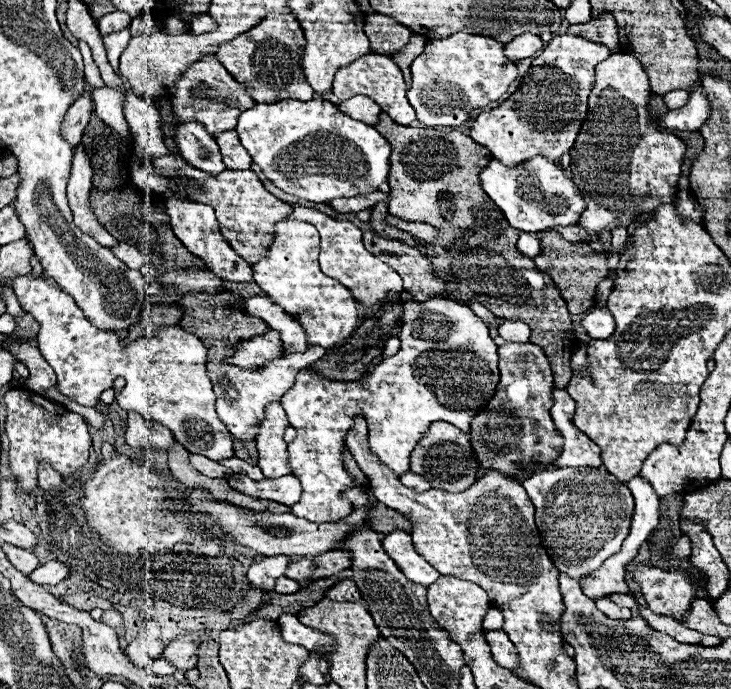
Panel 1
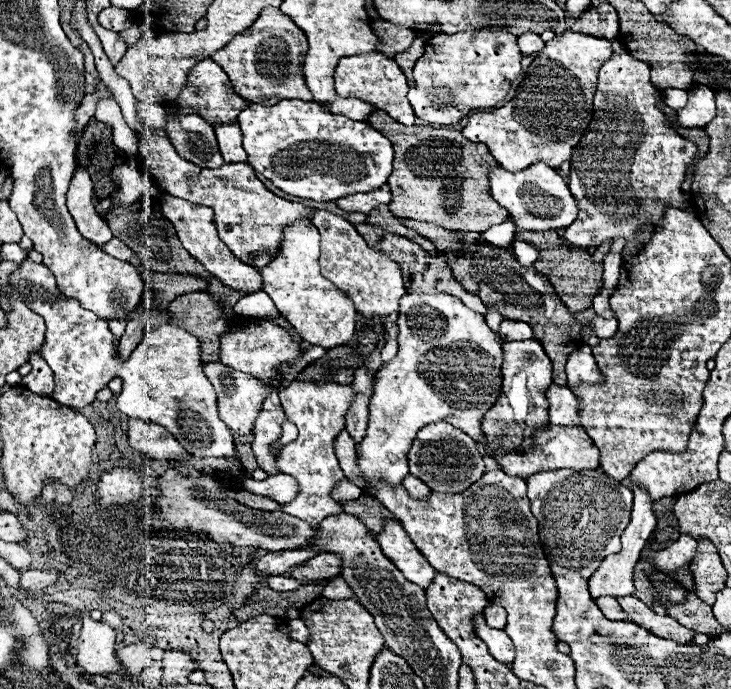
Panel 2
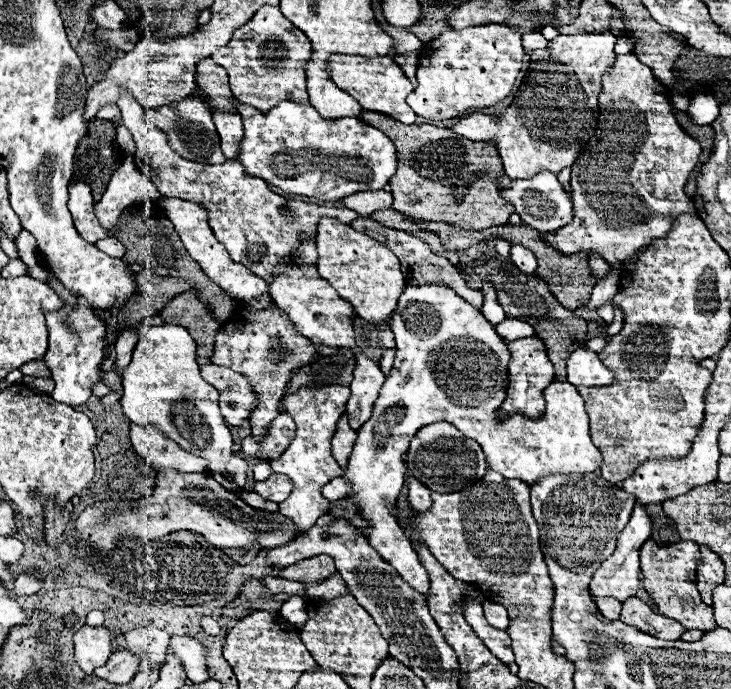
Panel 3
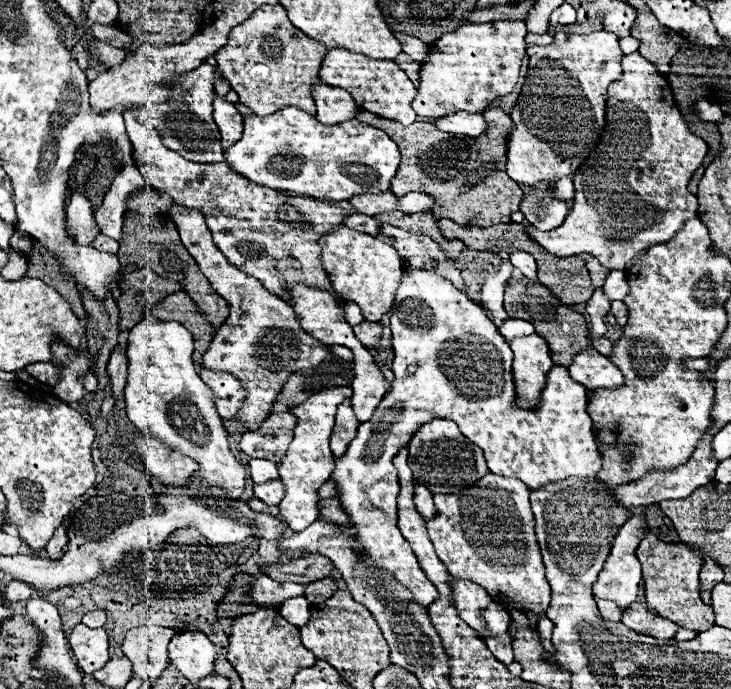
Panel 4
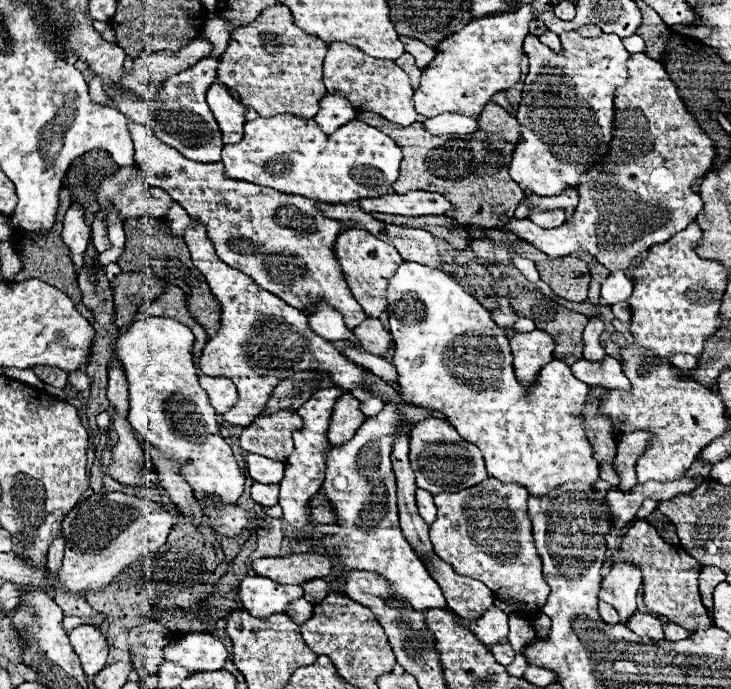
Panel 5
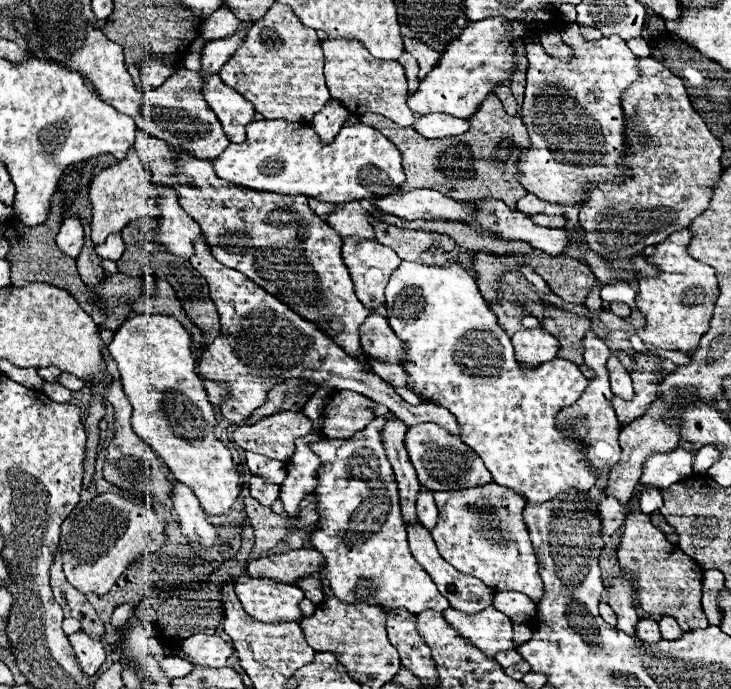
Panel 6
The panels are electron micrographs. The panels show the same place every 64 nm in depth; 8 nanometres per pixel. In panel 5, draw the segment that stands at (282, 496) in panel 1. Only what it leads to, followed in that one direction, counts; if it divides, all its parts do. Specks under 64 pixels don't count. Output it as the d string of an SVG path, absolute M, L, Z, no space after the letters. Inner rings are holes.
M252 484L252 498L262 506L276 506L278 504L278 484Z

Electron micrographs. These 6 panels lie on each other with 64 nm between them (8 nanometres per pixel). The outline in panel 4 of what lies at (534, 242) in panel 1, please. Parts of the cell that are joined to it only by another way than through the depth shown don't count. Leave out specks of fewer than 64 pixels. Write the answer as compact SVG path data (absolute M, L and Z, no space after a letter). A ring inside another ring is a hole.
M522 250L512 252L512 254L510 254L510 262L512 262L524 276L536 280L536 260L534 260L528 252L522 252Z

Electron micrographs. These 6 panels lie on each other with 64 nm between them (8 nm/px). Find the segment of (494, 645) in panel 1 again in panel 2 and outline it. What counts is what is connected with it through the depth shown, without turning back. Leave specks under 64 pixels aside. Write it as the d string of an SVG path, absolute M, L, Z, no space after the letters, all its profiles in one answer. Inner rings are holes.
M482 614L476 618L476 632L478 636L486 642L486 646L490 648L490 654L502 662L502 664L510 664L514 662L514 646L512 640L508 638L508 634L504 630L492 630L486 626Z

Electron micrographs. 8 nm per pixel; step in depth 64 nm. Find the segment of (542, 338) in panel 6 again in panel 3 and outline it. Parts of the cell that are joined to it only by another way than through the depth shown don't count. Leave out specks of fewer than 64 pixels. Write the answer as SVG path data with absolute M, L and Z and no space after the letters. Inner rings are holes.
M520 338L514 342L508 342L510 350L510 362L508 362L508 390L506 400L498 408L500 418L508 418L512 414L524 414L530 418L542 418L546 410L546 400L542 396L544 388L554 380L554 366L546 356L546 346L540 338Z

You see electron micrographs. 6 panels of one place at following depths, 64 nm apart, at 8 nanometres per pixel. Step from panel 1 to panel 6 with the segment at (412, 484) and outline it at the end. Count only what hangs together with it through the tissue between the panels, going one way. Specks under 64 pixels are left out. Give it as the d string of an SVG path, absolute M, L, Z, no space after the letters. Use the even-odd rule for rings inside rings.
M420 490L416 508L418 508L418 518L420 518L420 522L422 522L428 530L432 530L432 528L436 526L436 520L438 520L438 510L436 510L432 492L428 492L428 490Z

